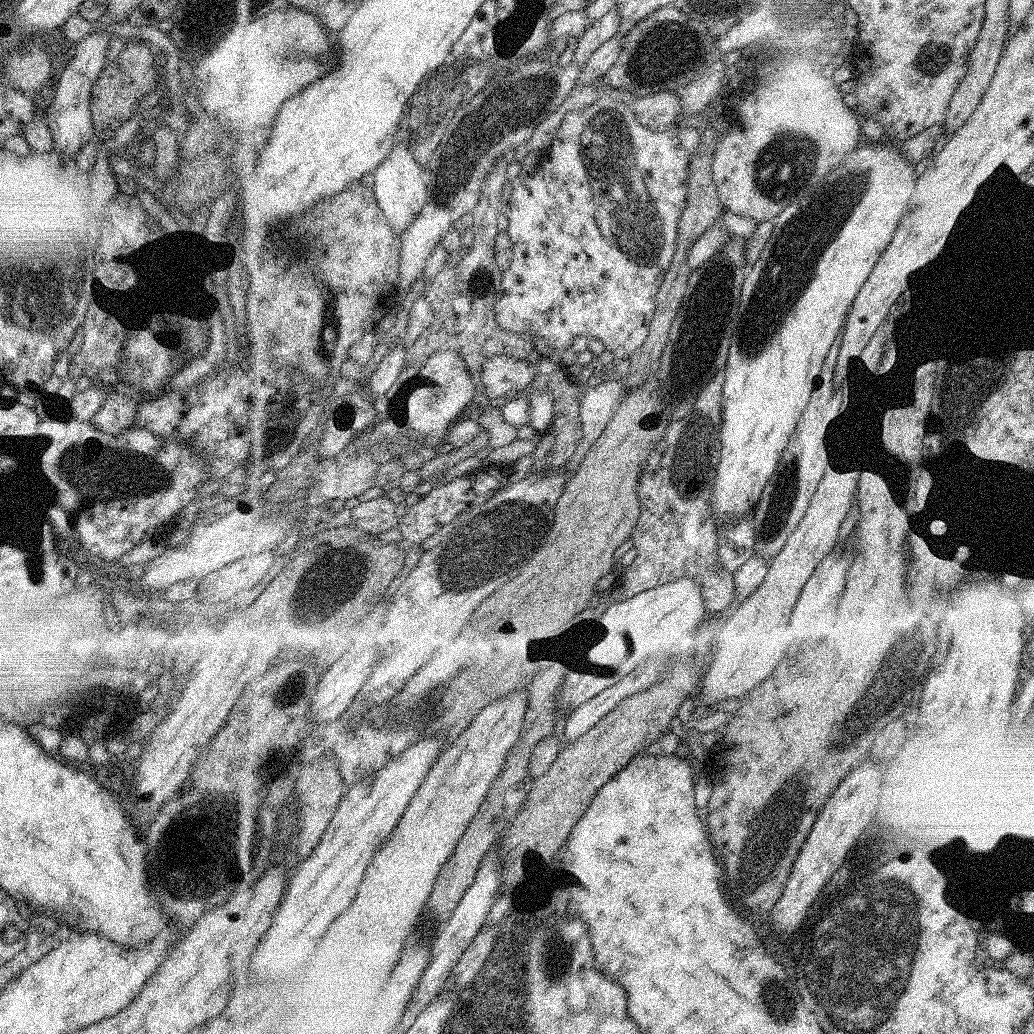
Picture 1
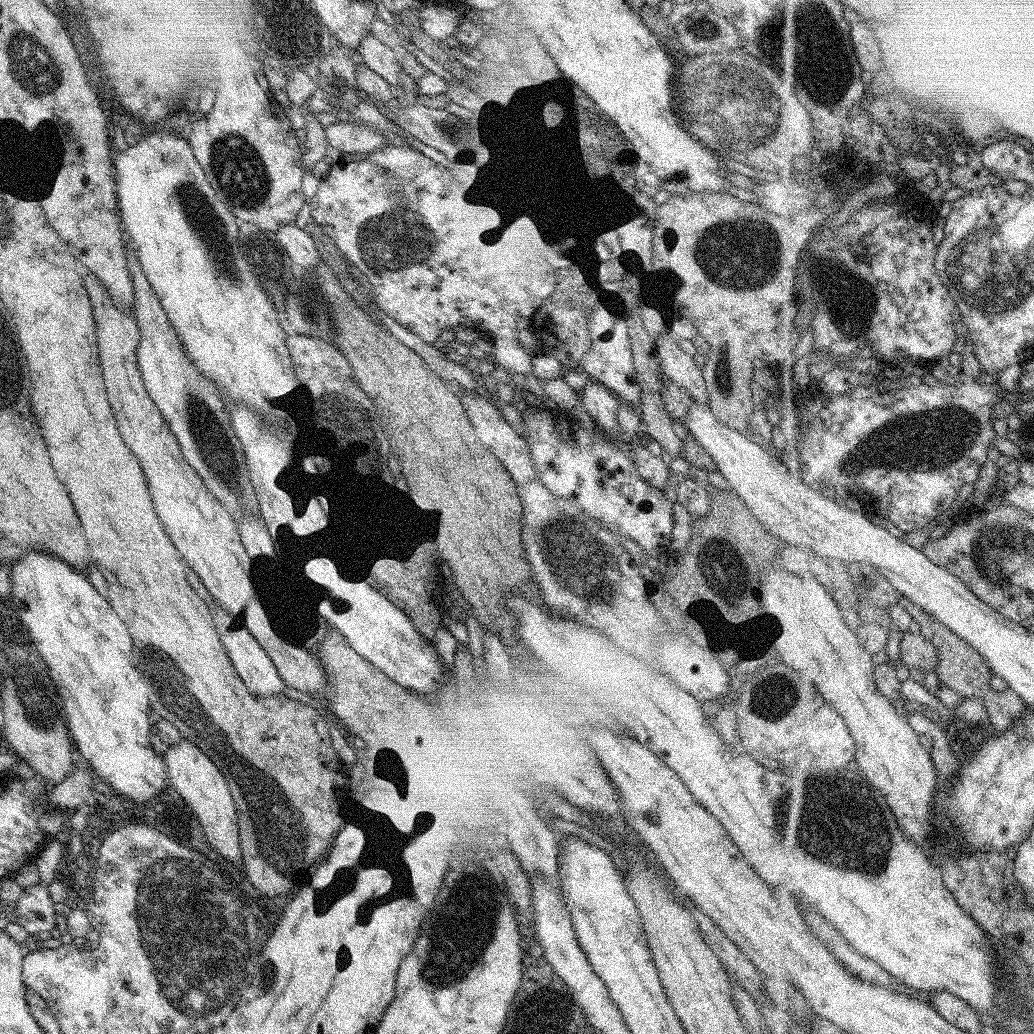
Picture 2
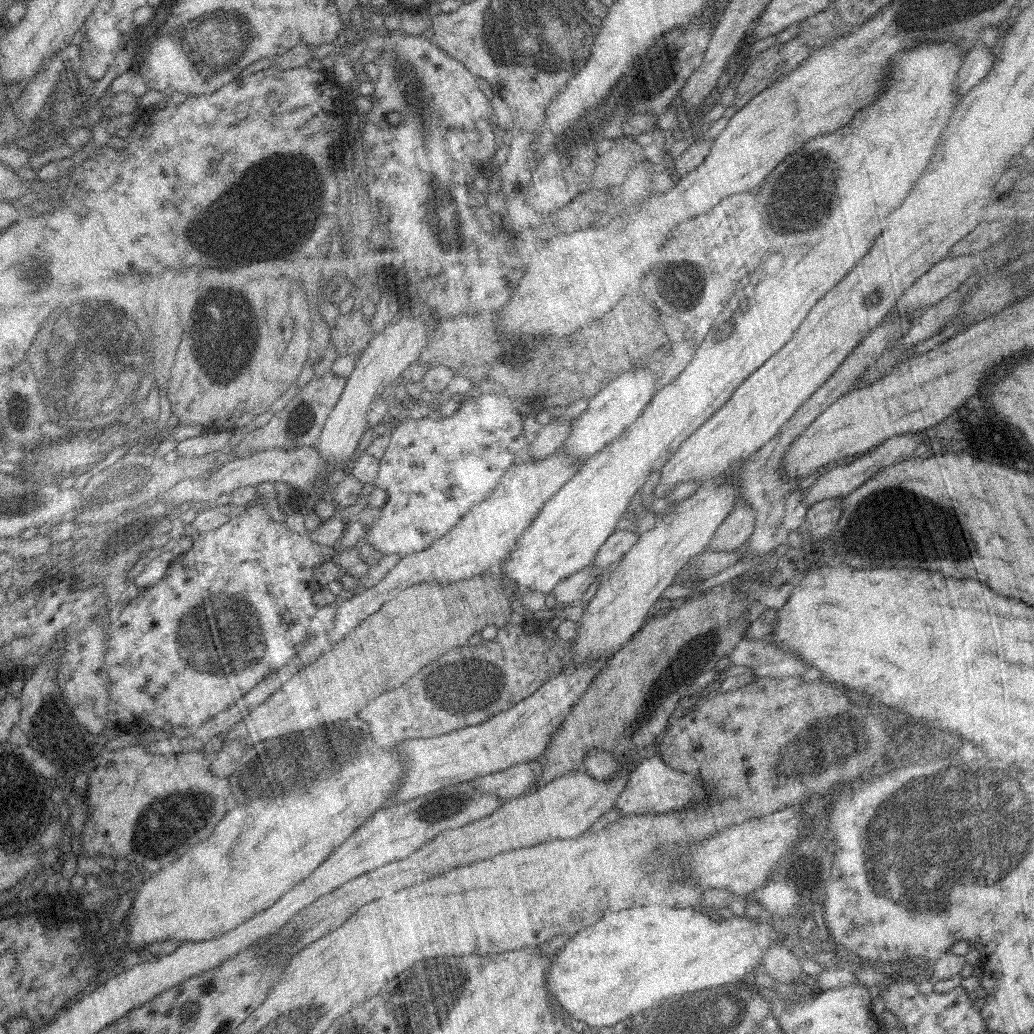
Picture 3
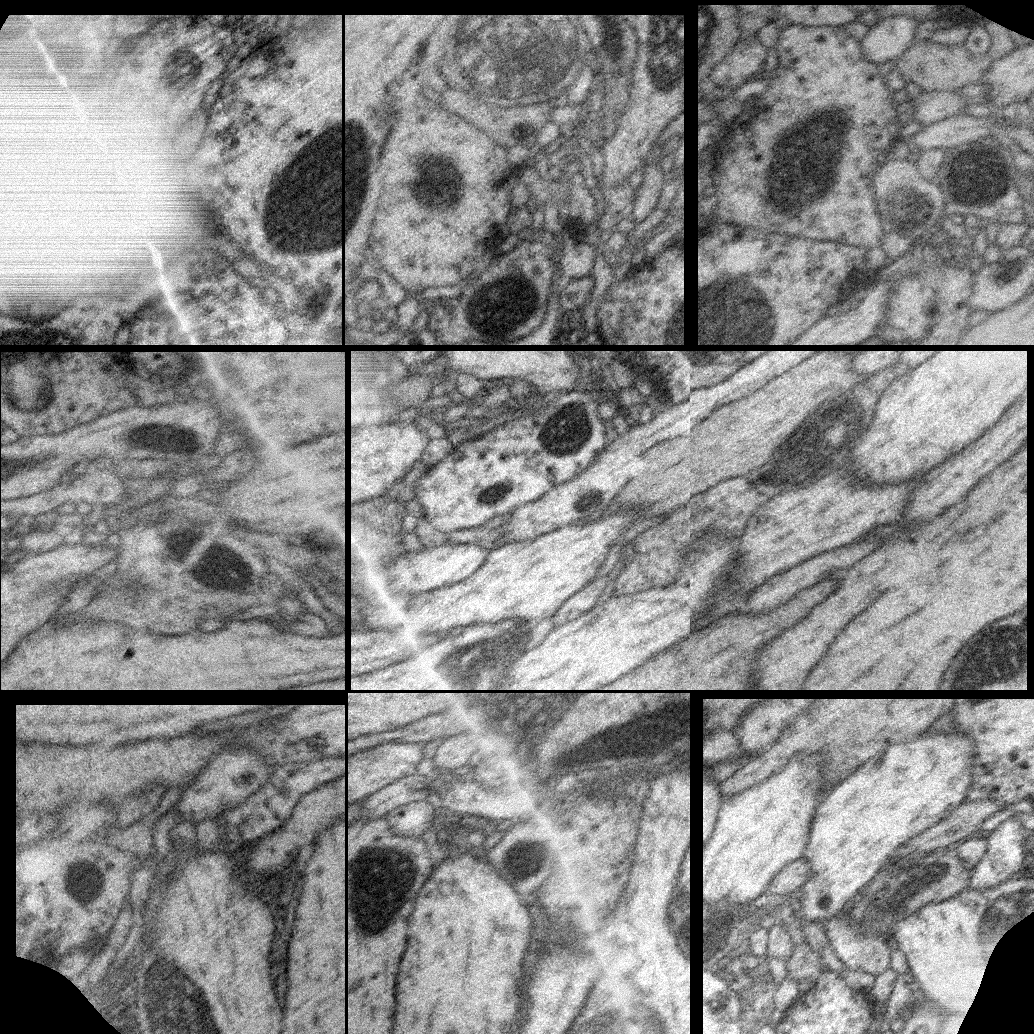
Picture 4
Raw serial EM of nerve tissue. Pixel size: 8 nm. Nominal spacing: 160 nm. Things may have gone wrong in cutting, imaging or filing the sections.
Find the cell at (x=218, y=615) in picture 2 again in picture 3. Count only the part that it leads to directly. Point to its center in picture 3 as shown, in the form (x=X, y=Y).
(x=654, y=789)

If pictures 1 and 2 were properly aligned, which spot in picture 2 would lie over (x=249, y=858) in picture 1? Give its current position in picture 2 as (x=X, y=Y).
(x=786, y=830)

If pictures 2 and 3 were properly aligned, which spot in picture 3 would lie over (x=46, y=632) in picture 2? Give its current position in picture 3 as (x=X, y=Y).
(x=641, y=992)

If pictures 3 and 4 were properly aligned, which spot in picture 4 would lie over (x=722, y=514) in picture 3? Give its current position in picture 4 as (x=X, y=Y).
(x=430, y=739)

